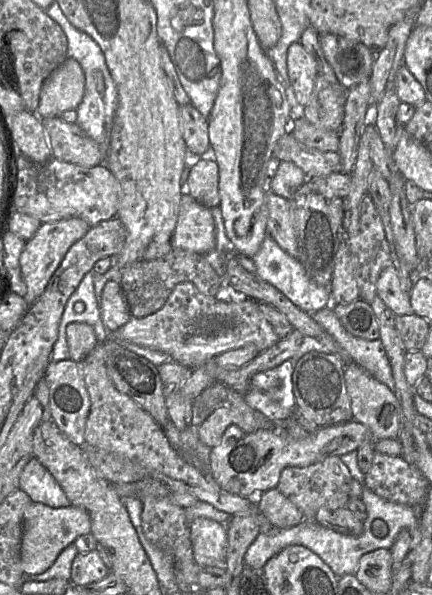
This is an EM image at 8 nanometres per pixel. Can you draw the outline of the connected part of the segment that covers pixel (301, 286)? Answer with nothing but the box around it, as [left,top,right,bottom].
[251,235,331,314]

